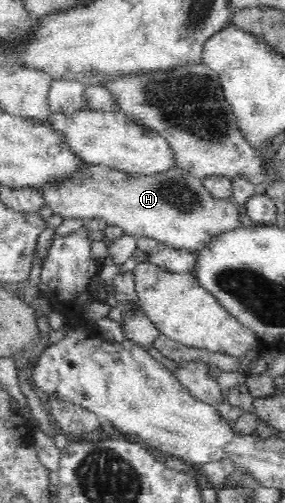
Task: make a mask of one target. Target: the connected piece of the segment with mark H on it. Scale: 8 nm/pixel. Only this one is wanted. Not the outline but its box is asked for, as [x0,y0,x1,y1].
[40,165,242,256]

